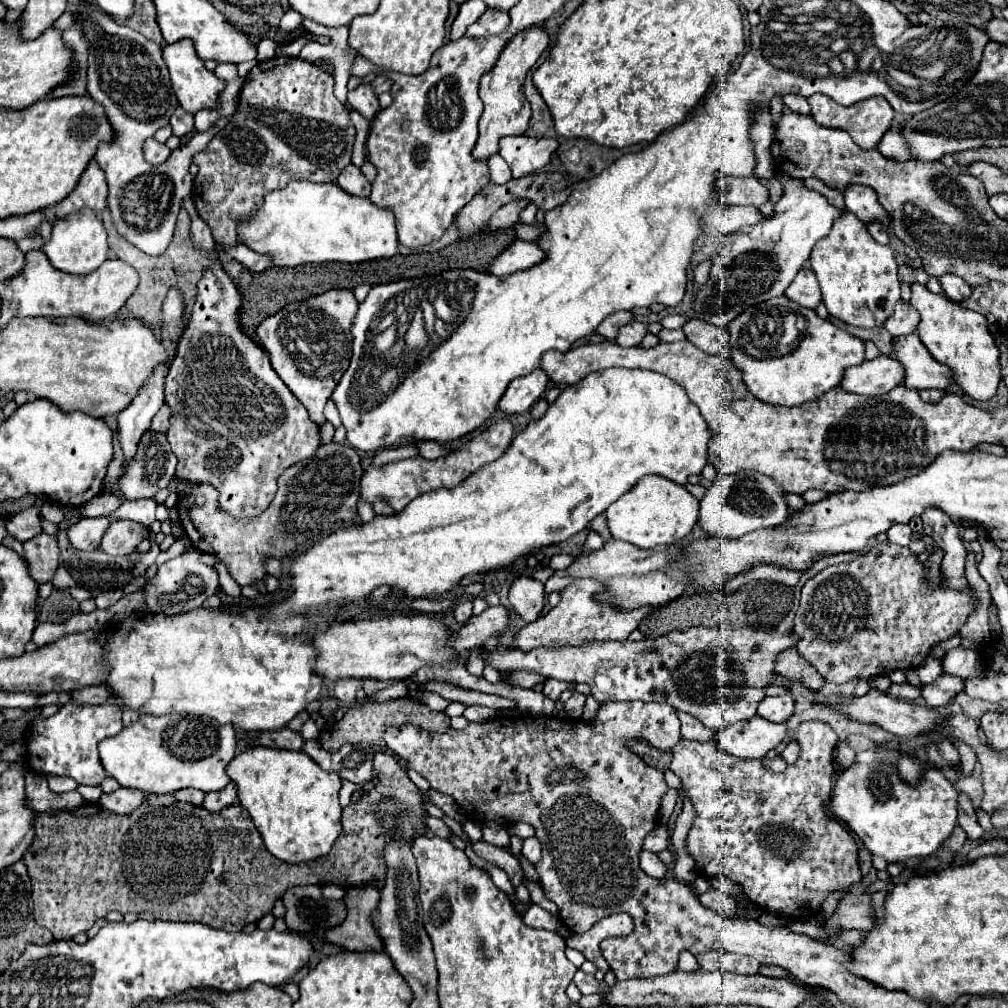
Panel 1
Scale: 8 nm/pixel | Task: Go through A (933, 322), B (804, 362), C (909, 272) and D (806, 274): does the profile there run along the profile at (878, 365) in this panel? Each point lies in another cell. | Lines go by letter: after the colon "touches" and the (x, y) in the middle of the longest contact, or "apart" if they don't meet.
A: apart
B: touches (849, 367)
C: apart
D: apart

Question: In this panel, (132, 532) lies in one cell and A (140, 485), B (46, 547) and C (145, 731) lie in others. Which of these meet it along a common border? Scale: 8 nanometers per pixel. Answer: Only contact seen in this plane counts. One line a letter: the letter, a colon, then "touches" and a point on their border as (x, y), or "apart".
A: apart
B: apart
C: apart

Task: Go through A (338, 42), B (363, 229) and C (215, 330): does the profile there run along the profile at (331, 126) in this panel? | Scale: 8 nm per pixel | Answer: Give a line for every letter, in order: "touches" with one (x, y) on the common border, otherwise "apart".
A: touches (334, 91)
B: touches (277, 189)
C: touches (211, 231)

